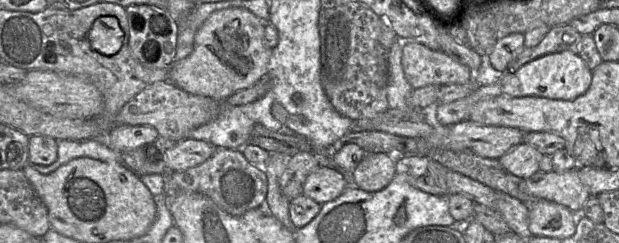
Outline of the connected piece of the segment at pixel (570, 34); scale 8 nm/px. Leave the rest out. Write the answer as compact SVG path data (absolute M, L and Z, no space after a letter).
M570 24L552 27L550 31L535 47L523 47L511 60L507 72L513 73L526 63L546 54L562 51L579 53L582 34L577 32Z

